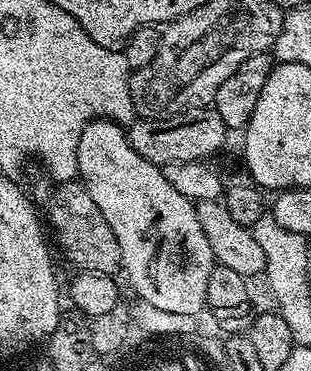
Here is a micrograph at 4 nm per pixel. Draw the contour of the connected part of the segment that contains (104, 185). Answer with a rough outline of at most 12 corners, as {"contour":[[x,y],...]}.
{"contour":[[91,122],[96,195],[142,301],[207,305],[196,203],[118,122]]}

